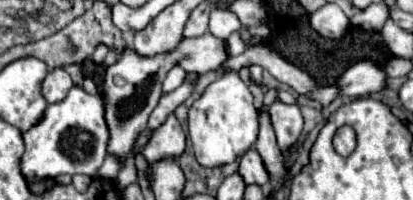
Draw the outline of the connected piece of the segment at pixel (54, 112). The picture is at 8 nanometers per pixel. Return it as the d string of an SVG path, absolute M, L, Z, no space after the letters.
M71 87L61 103L47 105L43 117L23 133L25 151L21 157L21 173L27 181L33 177L55 179L63 173L89 175L93 177L105 159L105 145L109 131L105 129L103 101L97 95L85 93L81 87Z

